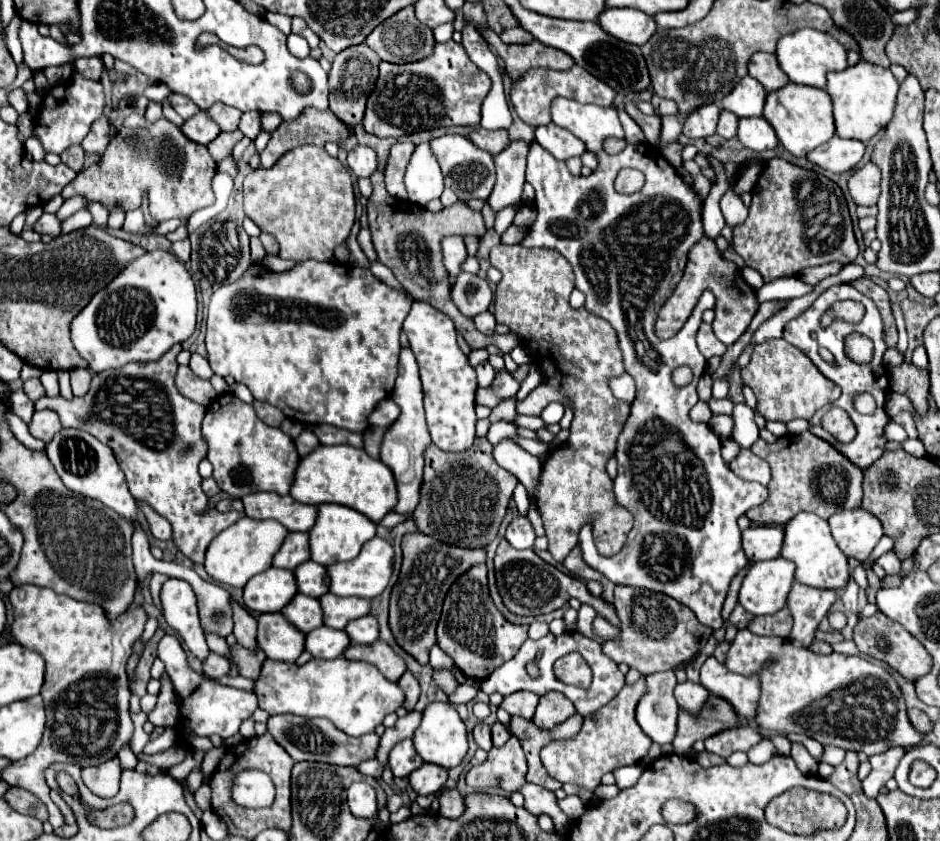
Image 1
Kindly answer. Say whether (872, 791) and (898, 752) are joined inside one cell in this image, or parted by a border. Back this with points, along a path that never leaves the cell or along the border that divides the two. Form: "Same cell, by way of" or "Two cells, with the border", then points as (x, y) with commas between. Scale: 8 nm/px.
Same cell, by way of (882, 770)

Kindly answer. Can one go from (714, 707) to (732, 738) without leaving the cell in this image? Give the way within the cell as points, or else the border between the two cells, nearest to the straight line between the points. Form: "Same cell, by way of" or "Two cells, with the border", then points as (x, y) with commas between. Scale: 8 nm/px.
Two cells, with the border (704, 742), (705, 739), (713, 737), (713, 735), (721, 733), (721, 731), (726, 731), (727, 729), (736, 729), (742, 726)

